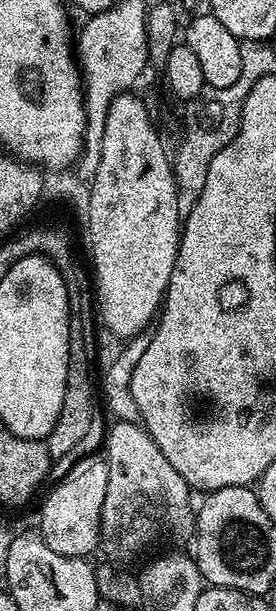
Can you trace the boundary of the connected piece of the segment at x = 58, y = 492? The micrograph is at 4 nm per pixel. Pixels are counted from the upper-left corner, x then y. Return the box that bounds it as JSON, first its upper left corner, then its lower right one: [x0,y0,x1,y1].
[41,453,107,559]

